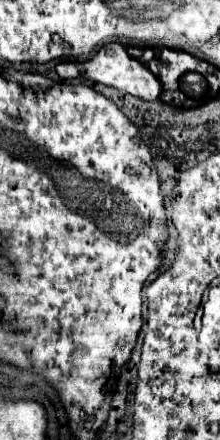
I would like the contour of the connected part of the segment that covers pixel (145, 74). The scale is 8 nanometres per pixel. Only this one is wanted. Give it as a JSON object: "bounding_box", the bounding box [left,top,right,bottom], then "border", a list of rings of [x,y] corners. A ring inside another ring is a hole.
{"bounding_box":[56,42,162,100],"border":[[[118,42],[104,44],[92,58],[88,58],[84,62],[60,62],[60,64],[56,64],[56,72],[60,78],[78,78],[78,74],[80,74],[80,76],[86,76],[94,82],[102,82],[106,86],[124,90],[124,92],[128,92],[136,98],[142,98],[142,100],[156,100],[162,90],[158,78],[146,66],[142,66],[138,60],[130,58],[128,52],[124,50],[124,46]]]}

